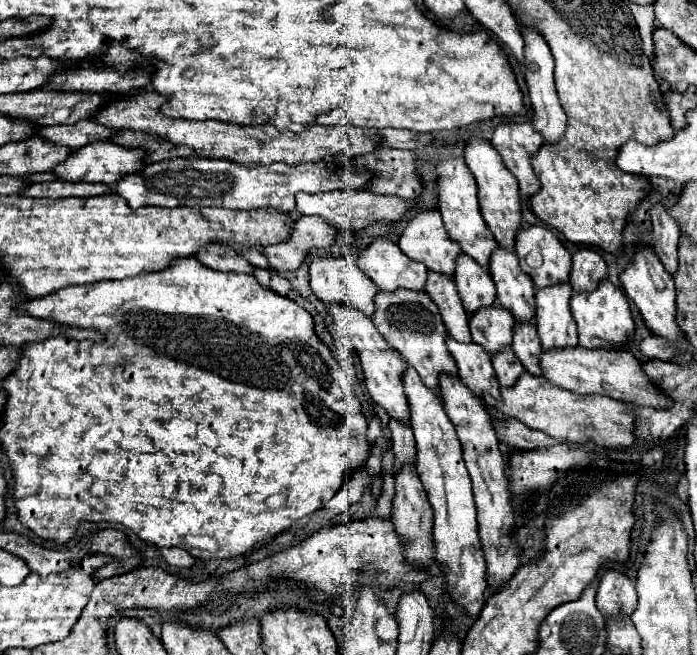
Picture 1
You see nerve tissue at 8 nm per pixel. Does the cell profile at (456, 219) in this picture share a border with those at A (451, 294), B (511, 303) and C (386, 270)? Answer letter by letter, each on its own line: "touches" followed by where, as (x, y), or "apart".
A: apart
B: touches (490, 256)
C: apart

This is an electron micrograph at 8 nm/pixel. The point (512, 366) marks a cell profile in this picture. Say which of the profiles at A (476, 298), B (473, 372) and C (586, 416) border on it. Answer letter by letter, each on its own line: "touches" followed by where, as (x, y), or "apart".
A: apart
B: touches (494, 371)
C: touches (514, 382)

